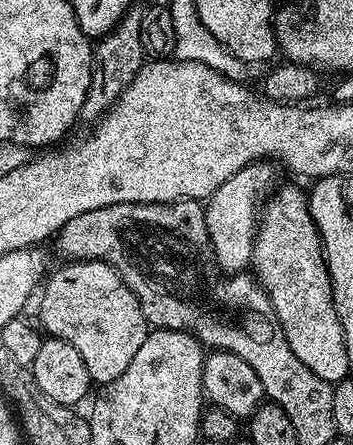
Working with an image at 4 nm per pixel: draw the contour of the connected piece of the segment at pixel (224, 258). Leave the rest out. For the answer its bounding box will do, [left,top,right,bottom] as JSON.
[205,161,276,273]

